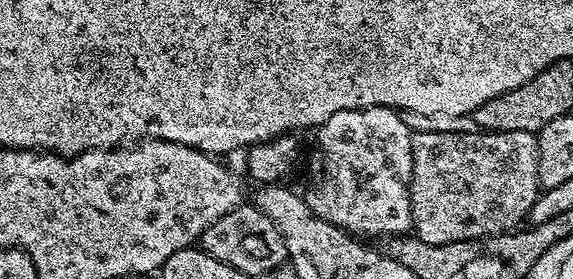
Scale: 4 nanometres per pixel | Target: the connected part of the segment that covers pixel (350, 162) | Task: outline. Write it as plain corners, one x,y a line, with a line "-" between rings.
384,106
368,107
367,109
349,109
348,111
336,111
336,115
328,115
328,119
324,124
317,126
314,137
314,150
310,153
310,162
306,165
306,189
304,188
304,196
308,207
312,207
312,211
316,215
320,215
320,219
324,219
328,223
332,223
336,227
346,230
351,235
363,235
362,233
379,233
382,239
388,237
401,237
409,234
412,229
412,213
410,211
410,187
409,180
412,175
412,129
406,126
407,118
401,112
394,109
386,109

